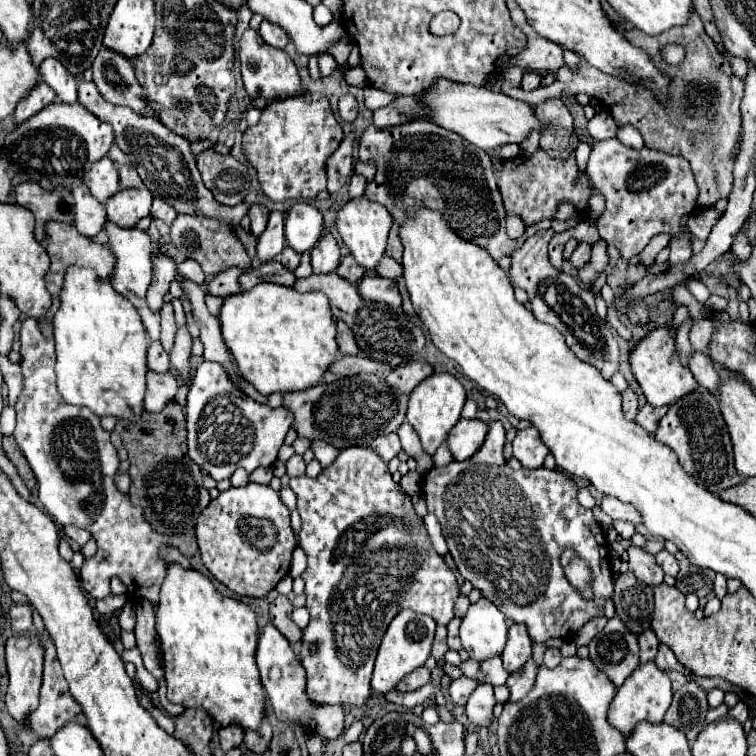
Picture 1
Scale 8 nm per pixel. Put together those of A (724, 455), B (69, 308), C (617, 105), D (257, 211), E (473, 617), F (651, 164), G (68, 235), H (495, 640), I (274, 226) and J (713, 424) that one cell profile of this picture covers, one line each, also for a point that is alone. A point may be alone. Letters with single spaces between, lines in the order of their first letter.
A J
B
C
D
E H
F
G
I

